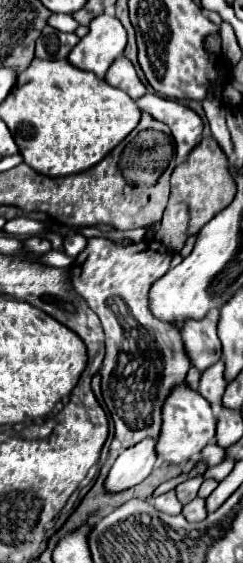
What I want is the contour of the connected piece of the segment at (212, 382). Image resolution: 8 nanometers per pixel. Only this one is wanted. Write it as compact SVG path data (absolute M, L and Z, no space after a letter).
M222 360L202 372L200 384L198 384L196 390L198 390L198 394L202 394L212 406L218 406L218 404L220 404L222 394L224 394L224 390L226 390L224 362L222 362Z

